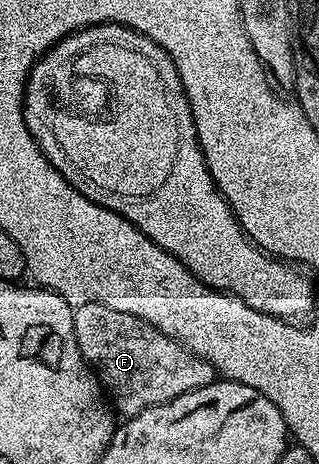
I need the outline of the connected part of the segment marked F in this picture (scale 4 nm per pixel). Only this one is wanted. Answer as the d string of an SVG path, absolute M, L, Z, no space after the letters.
M103 303L76 306L73 326L83 359L101 382L112 408L118 414L121 412L122 418L134 417L139 415L139 411L147 411L147 407L167 403L187 391L207 387L215 379L211 363L199 359L178 341L151 327L151 323L135 315L115 311L115 307L103 307Z

